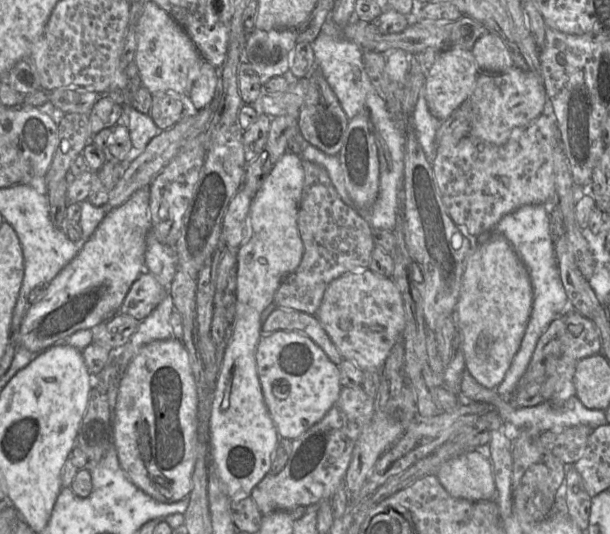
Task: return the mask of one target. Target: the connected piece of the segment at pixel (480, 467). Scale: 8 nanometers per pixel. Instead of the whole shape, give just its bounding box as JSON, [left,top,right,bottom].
[437,450,497,501]

